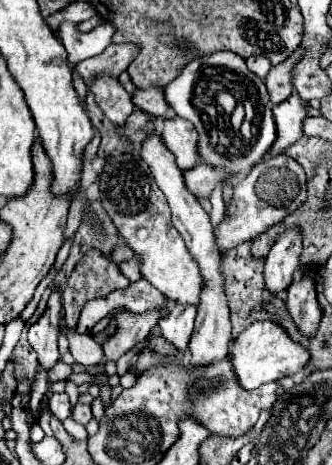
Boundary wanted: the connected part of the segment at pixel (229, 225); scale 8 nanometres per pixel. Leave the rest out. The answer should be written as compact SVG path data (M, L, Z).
M279 155L275 159L265 159L235 185L235 193L225 211L225 219L213 229L215 243L221 255L235 249L237 245L255 239L271 225L283 221L283 217L291 215L307 197L307 175L299 167L299 163L287 155Z

